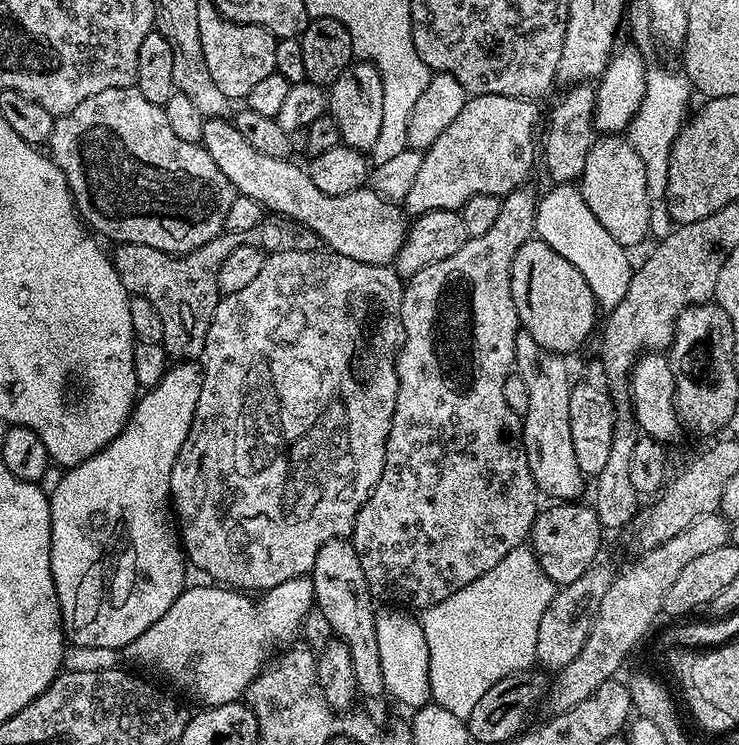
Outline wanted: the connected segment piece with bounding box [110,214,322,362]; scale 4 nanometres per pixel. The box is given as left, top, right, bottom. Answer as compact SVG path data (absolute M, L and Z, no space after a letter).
M275 214L265 215L264 220L258 222L258 226L245 230L243 234L230 234L223 231L210 242L206 242L206 246L198 246L198 250L183 254L154 250L154 246L142 246L141 244L115 245L116 253L113 251L110 259L116 268L116 275L118 278L122 278L122 286L128 292L129 297L141 296L146 298L146 302L152 303L154 310L158 310L158 318L162 318L164 351L173 361L196 362L203 357L206 334L210 334L210 322L214 318L214 310L222 295L218 286L218 270L222 270L222 262L226 262L230 250L234 250L243 244L260 248L266 254L273 252L318 252L322 248L318 234L314 234L314 230L310 230L310 226L302 226L298 222L287 220L285 216Z

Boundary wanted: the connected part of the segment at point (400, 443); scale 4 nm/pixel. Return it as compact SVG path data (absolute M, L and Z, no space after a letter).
M521 186L508 193L502 199L502 210L494 221L494 227L486 230L486 234L473 236L458 250L458 254L450 254L450 258L442 258L442 262L434 262L434 266L426 266L426 270L418 270L403 285L400 297L400 317L404 327L402 343L396 357L396 373L398 374L398 398L394 406L394 418L390 426L390 434L386 442L386 462L382 470L382 478L378 478L378 486L368 495L368 501L358 510L356 521L352 527L350 543L358 554L358 562L362 566L362 574L366 574L368 589L377 601L387 602L392 606L403 606L405 609L423 610L450 598L450 594L458 594L462 586L470 586L474 578L482 578L486 570L494 570L510 550L521 547L531 537L532 523L536 521L538 489L530 474L530 466L526 462L526 450L522 439L522 418L506 406L506 378L513 375L516 367L514 358L514 342L516 335L522 330L518 310L514 306L514 298L510 294L510 270L514 262L514 254L518 254L518 246L533 239L536 231L537 193L532 193L528 186Z

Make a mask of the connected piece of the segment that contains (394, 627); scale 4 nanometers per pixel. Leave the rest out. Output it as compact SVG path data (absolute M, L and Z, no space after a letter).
M384 606L376 613L374 630L378 636L378 662L382 664L382 678L387 695L393 696L400 704L405 704L408 710L423 708L432 696L430 690L430 654L426 650L426 634L422 634L419 619L408 610L397 610L392 606Z

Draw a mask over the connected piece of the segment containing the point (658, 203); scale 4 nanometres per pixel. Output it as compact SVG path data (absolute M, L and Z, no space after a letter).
M649 67L645 76L647 80L642 102L639 103L639 108L626 129L626 138L634 146L646 169L647 196L651 203L649 233L653 237L656 236L655 239L661 240L668 237L674 227L674 221L669 216L668 204L664 201L669 181L670 150L685 123L692 87L688 77L678 70L674 72Z

